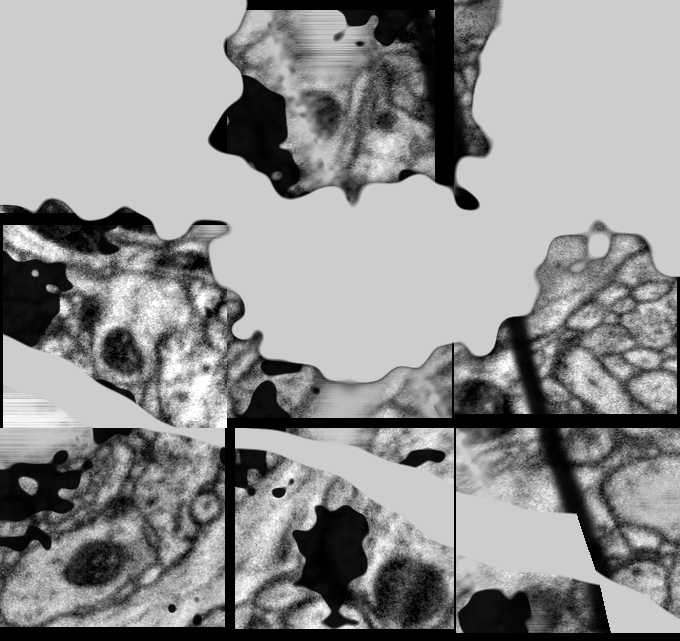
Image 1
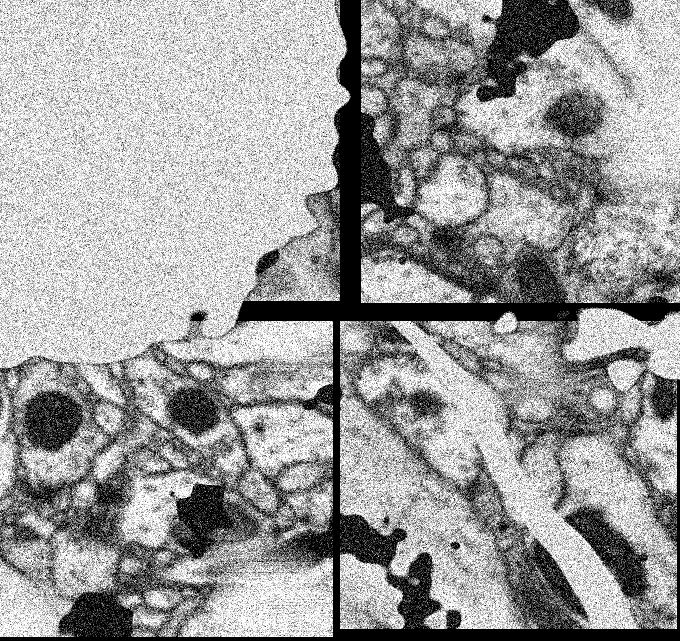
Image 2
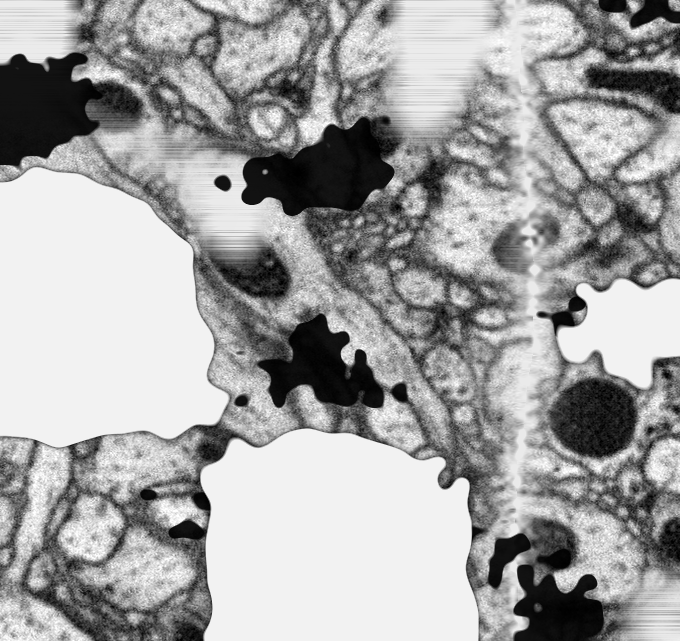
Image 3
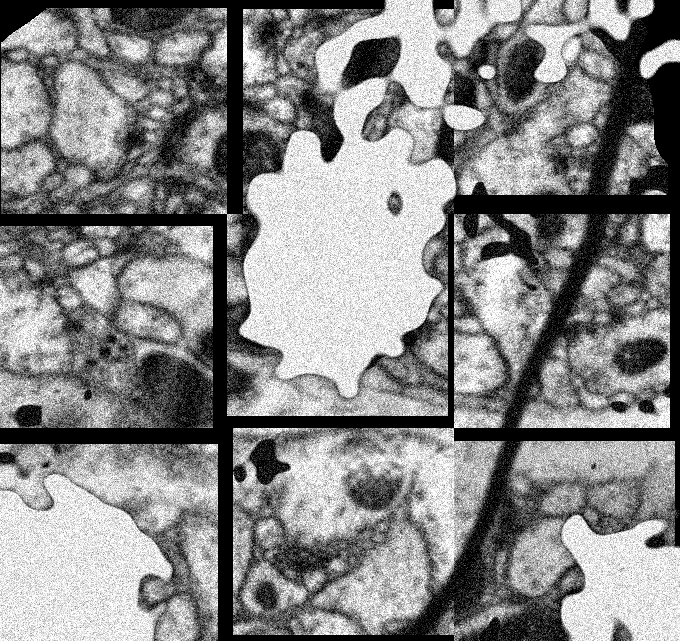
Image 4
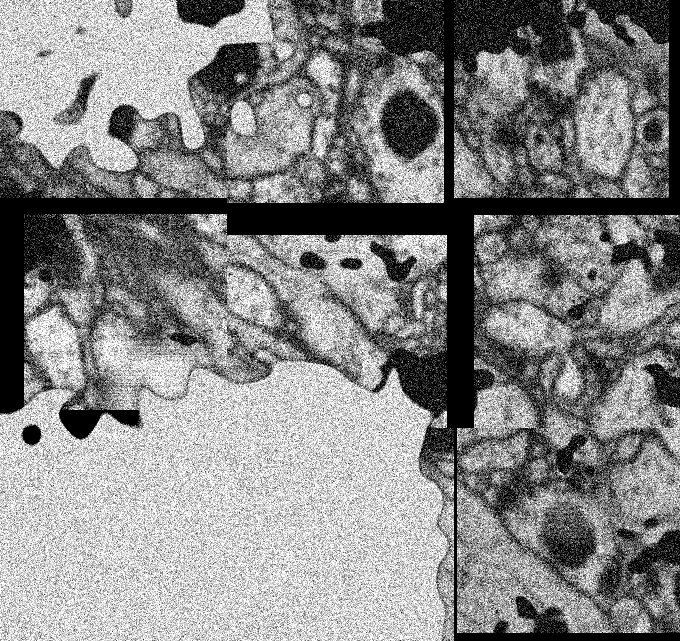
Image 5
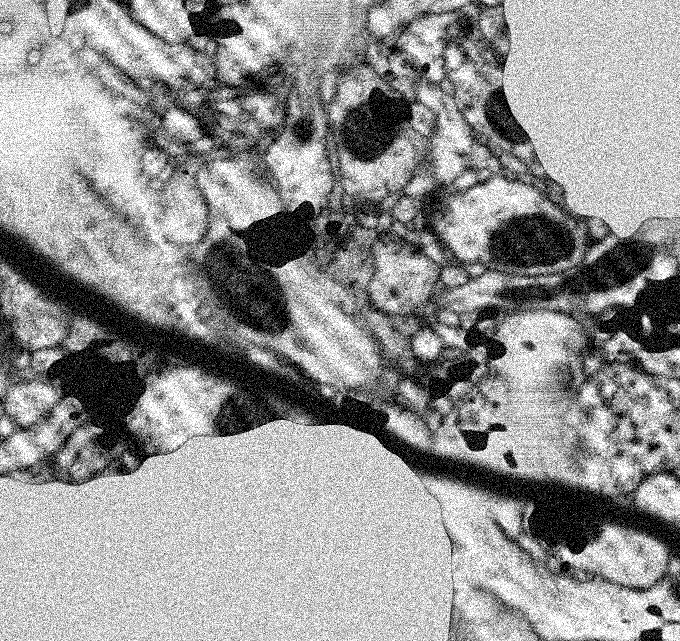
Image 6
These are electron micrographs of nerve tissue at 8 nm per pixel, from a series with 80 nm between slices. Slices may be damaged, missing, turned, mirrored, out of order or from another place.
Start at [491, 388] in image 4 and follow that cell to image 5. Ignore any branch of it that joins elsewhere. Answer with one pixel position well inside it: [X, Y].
[247, 295]

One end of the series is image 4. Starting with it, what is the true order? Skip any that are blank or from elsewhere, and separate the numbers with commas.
4, 1, 6, 2, 3, 5

